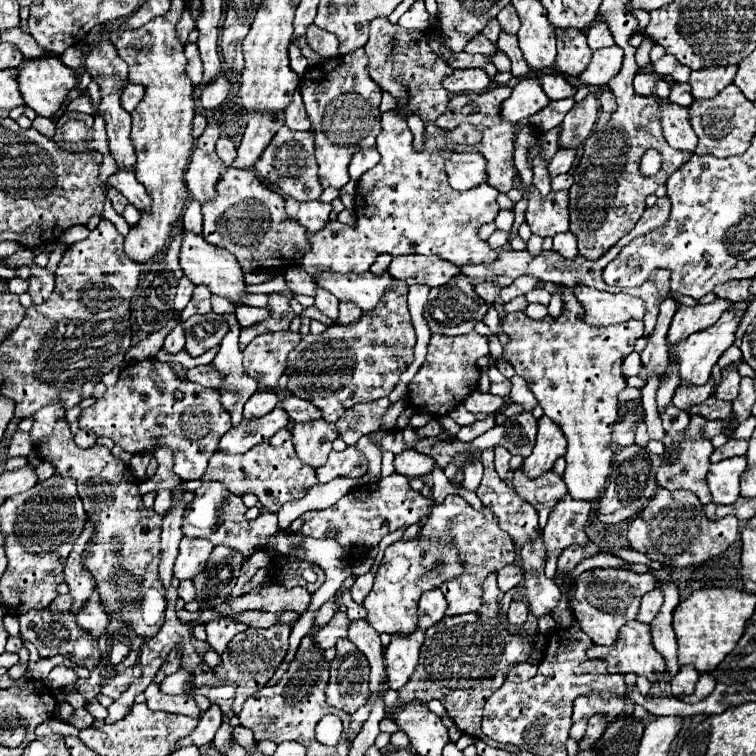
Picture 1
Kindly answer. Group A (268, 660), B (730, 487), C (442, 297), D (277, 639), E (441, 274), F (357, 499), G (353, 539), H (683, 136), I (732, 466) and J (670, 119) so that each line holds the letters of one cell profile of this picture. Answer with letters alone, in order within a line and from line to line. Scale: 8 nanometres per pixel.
A D
B I
C
E
F G
H J

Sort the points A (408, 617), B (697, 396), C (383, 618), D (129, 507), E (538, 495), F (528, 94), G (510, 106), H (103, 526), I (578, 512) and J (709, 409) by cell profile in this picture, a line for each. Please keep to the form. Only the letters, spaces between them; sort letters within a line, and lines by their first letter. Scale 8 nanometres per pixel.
A C
B
D H
E
F G
I
J

